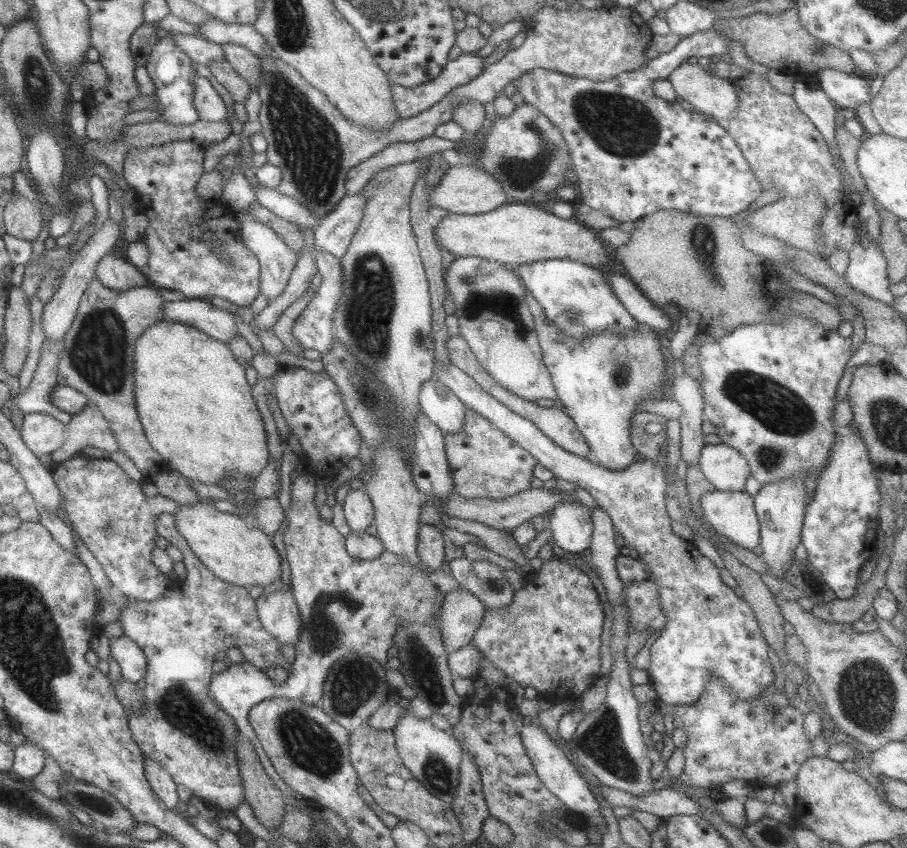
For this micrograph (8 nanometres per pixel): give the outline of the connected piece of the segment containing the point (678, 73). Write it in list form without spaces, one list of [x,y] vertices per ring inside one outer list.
[[[681,63],[667,79],[680,98],[690,102],[696,111],[714,121],[725,124],[738,108],[734,85],[728,78],[713,76],[708,67],[698,63]]]

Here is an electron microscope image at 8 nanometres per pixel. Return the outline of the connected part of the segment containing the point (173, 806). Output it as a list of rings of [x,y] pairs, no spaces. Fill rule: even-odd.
[[[145,758],[145,773],[152,790],[162,800],[168,810],[176,811],[180,807],[178,792],[176,791],[176,783],[171,774],[163,769],[152,758]]]

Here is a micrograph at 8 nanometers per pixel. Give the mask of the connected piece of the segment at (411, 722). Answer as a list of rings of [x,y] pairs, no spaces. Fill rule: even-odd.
[[[404,699],[404,716],[398,720],[396,728],[390,733],[396,736],[396,747],[406,768],[415,776],[414,782],[424,785],[441,801],[452,803],[460,784],[460,763],[462,763],[462,747],[453,734],[438,730],[429,719],[420,720],[412,710],[412,700]]]

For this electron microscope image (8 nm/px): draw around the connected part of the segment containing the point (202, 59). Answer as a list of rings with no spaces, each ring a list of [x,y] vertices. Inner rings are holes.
[[[176,33],[171,36],[175,44],[185,52],[192,61],[209,66],[212,61],[225,59],[221,44],[206,40],[195,34]]]

